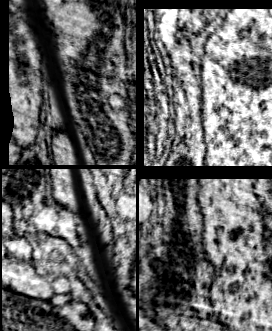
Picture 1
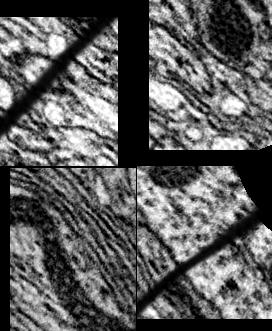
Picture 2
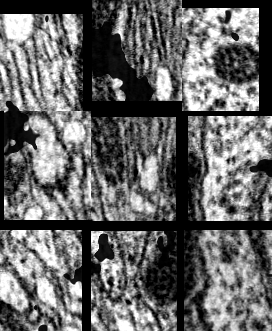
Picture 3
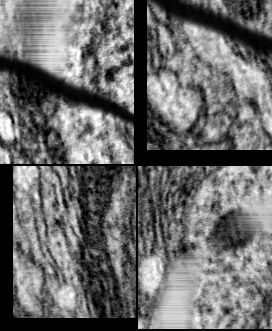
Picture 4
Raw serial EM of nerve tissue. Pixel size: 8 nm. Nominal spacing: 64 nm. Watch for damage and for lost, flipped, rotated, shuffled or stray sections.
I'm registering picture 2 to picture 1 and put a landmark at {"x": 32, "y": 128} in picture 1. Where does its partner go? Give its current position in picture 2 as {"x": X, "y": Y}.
{"x": 3, "y": 87}

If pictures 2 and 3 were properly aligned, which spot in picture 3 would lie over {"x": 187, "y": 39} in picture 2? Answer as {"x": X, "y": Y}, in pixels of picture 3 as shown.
{"x": 131, "y": 259}

